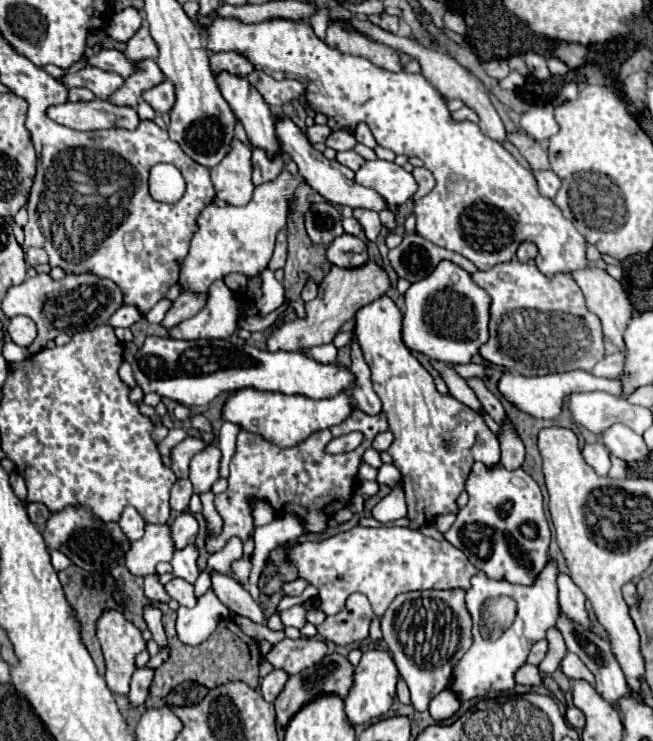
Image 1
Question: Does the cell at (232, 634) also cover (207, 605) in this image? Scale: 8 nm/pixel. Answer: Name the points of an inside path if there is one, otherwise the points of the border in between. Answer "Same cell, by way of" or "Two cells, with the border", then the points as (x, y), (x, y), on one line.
Two cells, with the border (177, 612), (175, 628), (178, 639), (184, 645), (191, 646), (200, 645), (200, 643), (206, 641), (214, 633), (220, 621), (232, 617)

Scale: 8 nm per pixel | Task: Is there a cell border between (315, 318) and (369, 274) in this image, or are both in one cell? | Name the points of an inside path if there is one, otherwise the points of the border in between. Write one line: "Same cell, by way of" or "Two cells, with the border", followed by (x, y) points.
Same cell, by way of (325, 314), (341, 297)

